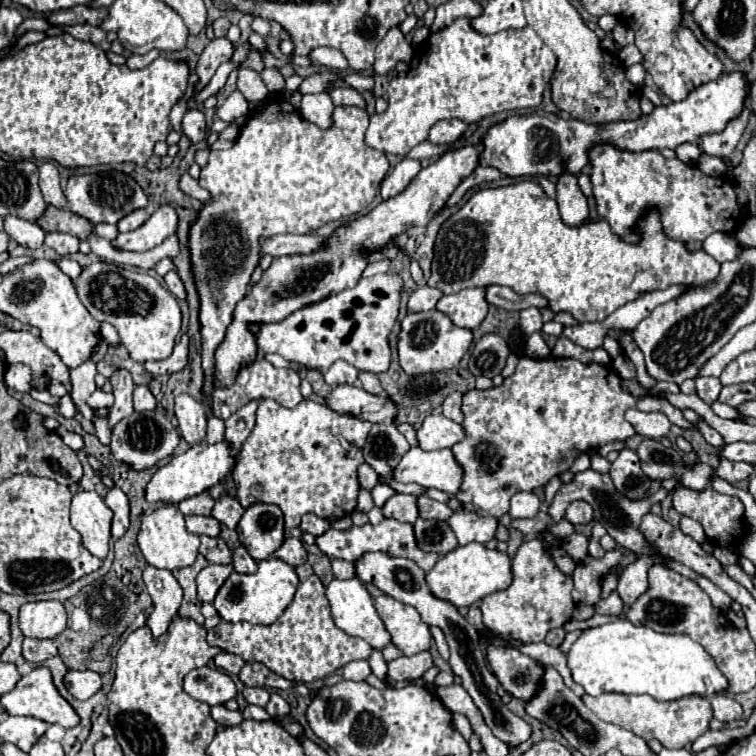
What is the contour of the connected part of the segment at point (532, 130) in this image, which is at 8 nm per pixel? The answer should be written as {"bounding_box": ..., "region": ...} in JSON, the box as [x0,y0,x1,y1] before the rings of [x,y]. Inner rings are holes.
{"bounding_box":[480,71,750,177],"region":[[[740,71],[724,73],[714,81],[696,87],[684,101],[656,107],[650,115],[642,115],[636,121],[618,121],[604,125],[590,125],[578,119],[562,119],[544,111],[528,115],[508,117],[504,123],[494,125],[482,139],[484,151],[480,165],[496,167],[508,177],[558,177],[562,173],[578,175],[588,163],[588,153],[596,145],[610,143],[616,149],[632,153],[676,149],[682,143],[696,143],[702,135],[724,131],[726,123],[740,117],[746,99],[750,97],[750,85]]]}

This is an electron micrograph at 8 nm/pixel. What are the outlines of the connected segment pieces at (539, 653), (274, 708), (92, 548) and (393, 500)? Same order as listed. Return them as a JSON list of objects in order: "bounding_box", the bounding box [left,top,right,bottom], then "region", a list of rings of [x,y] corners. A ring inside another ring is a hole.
[{"bounding_box":[520,643,584,695],"region":[[[530,643],[530,645],[522,645],[520,651],[524,655],[530,655],[534,659],[538,659],[540,663],[548,665],[548,667],[554,667],[562,677],[564,677],[564,683],[576,693],[576,695],[584,695],[584,689],[572,681],[572,675],[570,675],[570,669],[566,665],[566,653],[562,653],[558,647],[550,647],[546,643]]]},{"bounding_box":[266,693,290,717],"region":[[[272,693],[270,695],[270,701],[266,705],[266,711],[272,715],[272,717],[284,717],[290,713],[290,707],[288,703],[278,695],[278,693]]]},{"bounding_box":[70,491,112,559],"region":[[[82,491],[72,497],[70,523],[80,533],[82,545],[98,559],[108,555],[112,511],[96,491]]]},{"bounding_box":[382,493,418,523],"region":[[[396,493],[394,497],[390,497],[384,507],[382,507],[384,517],[392,517],[396,521],[406,521],[406,523],[414,523],[418,519],[418,505],[416,505],[416,497],[414,495],[404,495],[404,493]]]}]

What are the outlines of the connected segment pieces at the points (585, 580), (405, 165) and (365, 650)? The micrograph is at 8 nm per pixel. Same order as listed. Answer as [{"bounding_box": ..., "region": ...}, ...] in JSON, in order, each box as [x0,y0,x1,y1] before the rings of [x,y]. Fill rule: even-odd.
[{"bounding_box":[572,549,620,605],"region":[[[612,549],[606,551],[602,559],[588,557],[586,561],[578,563],[574,569],[574,591],[572,597],[578,605],[594,605],[600,599],[602,589],[602,577],[606,569],[612,569],[620,561],[620,551]]]},{"bounding_box":[382,159,420,199],"region":[[[402,159],[382,181],[382,199],[390,199],[396,197],[398,193],[402,193],[406,189],[406,185],[414,179],[414,175],[418,175],[420,171],[420,161],[418,159]]]},{"bounding_box":[208,575,372,683],"region":[[[316,575],[300,583],[290,607],[272,625],[222,621],[208,631],[208,643],[242,657],[246,663],[264,663],[274,673],[296,683],[318,681],[354,659],[368,659],[372,653],[372,647],[364,639],[350,637],[334,625],[324,585]]]}]

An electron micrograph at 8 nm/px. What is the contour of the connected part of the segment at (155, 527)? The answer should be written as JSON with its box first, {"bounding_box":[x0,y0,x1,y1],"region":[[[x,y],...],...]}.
{"bounding_box":[138,505,200,571],"region":[[[162,505],[142,519],[142,527],[138,533],[138,545],[150,565],[172,571],[172,569],[188,567],[196,561],[200,539],[198,539],[198,535],[186,531],[184,515],[178,511],[176,505]]]}

